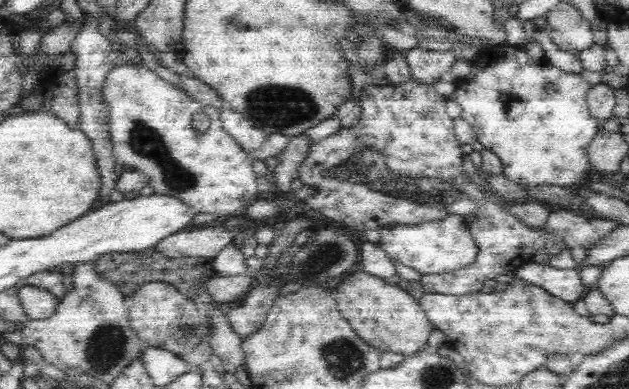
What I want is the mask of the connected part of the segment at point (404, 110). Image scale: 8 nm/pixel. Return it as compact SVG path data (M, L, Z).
M414 79L395 86L364 86L359 95L359 120L348 129L340 127L336 133L312 143L306 159L299 167L299 179L306 187L314 189L314 195L305 200L312 210L332 221L345 223L348 229L362 232L444 220L449 213L448 209L442 208L450 207L462 198L462 203L468 203L472 207L470 213L464 213L464 218L474 244L478 246L475 263L452 273L420 275L425 293L461 296L480 292L486 279L514 272L531 261L537 252L554 256L565 251L567 246L562 236L546 232L545 227L527 227L507 207L501 205L504 199L499 194L491 197L470 181L462 168L462 144L454 135L454 122L445 110L446 102L447 99L438 94L433 85Z

